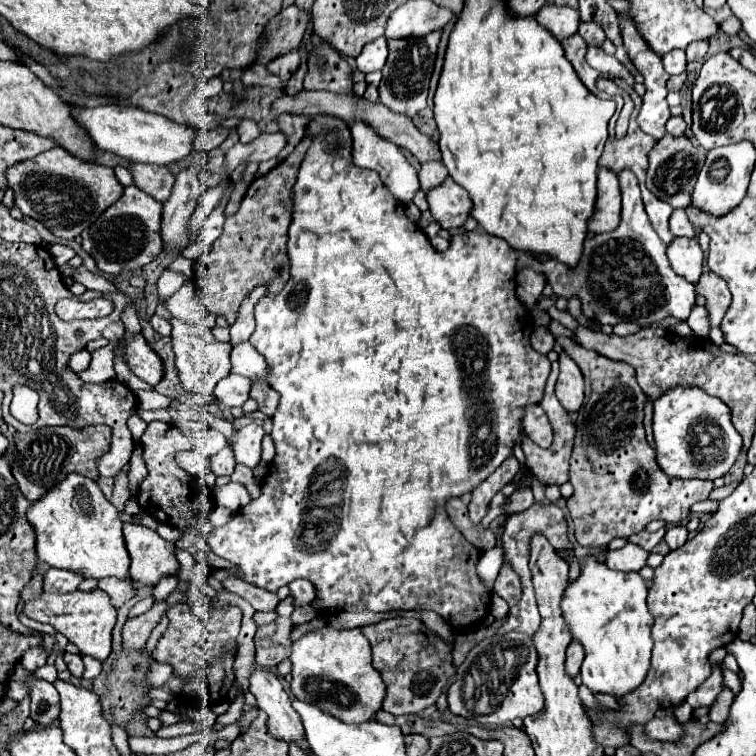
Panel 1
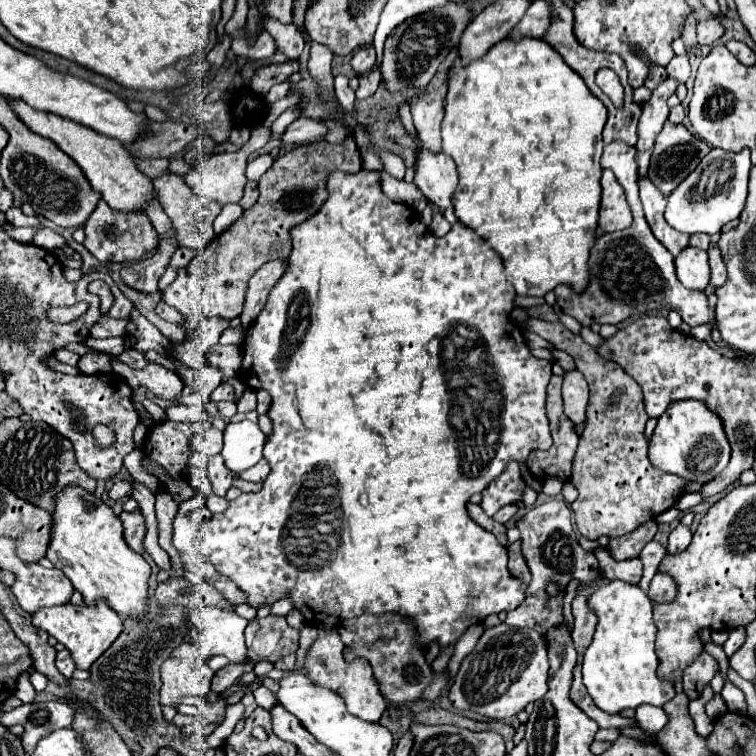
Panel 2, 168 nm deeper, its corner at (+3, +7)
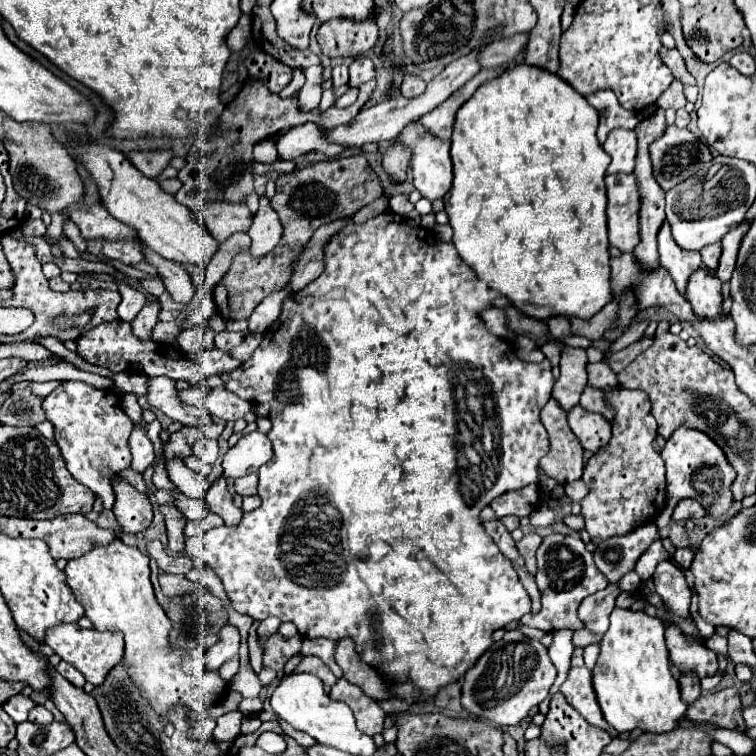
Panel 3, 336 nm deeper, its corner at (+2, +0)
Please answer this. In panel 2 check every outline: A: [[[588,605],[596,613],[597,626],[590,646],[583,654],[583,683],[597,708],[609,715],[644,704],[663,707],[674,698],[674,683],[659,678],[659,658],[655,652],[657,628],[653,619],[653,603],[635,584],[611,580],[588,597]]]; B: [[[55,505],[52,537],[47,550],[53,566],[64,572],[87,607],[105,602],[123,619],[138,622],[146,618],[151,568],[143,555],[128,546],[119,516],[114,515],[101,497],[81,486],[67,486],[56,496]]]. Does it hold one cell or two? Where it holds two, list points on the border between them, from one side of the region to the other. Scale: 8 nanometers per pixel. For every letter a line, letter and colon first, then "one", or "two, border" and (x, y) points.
A: one
B: one

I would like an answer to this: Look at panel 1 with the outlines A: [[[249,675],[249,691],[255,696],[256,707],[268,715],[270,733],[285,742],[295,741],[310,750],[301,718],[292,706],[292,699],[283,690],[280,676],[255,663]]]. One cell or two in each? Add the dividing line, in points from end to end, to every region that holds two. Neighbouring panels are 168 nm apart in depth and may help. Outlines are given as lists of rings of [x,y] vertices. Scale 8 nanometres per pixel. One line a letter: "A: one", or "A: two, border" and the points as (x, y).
A: one

